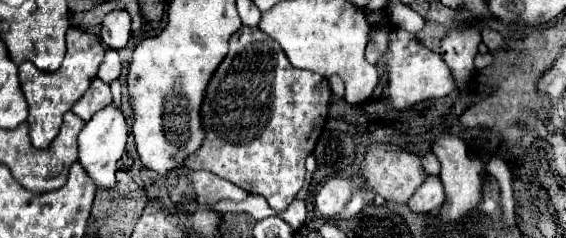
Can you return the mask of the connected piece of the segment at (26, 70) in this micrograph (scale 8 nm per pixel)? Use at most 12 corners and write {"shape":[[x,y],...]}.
{"shape":[[70,26],[56,72],[18,66],[30,138],[48,148],[106,50]]}

